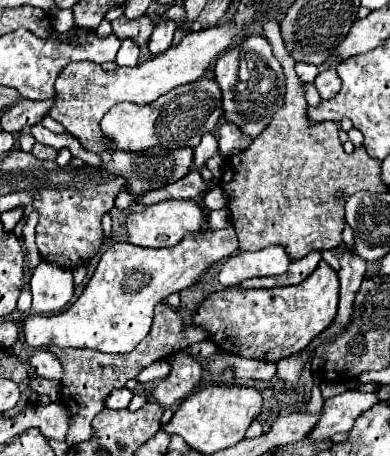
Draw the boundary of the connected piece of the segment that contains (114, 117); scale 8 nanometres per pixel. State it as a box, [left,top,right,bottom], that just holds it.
[101,79,221,153]

